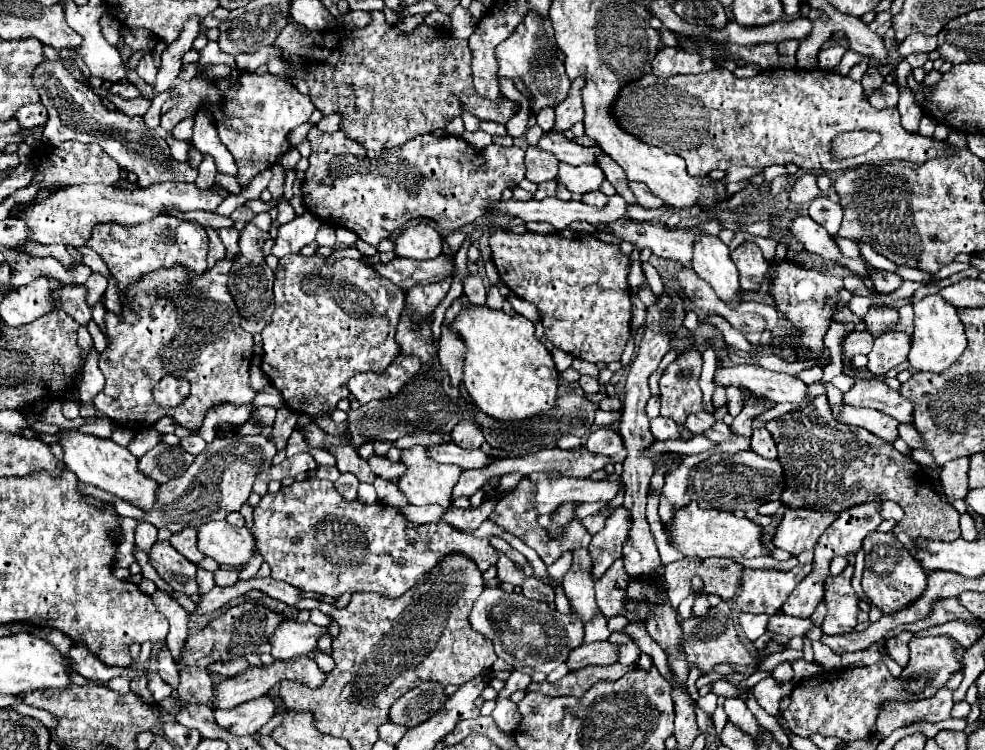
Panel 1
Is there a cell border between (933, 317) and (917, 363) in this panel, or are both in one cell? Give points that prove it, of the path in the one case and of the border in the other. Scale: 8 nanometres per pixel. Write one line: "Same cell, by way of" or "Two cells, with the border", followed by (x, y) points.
Same cell, by way of (934, 350)

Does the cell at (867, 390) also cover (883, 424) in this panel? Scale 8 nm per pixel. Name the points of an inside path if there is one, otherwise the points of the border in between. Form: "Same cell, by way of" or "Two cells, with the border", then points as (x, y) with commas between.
Two cells, with the border (843, 403), (848, 403), (855, 407), (870, 407), (884, 411), (887, 415), (891, 415), (893, 419), (897, 419), (899, 423)

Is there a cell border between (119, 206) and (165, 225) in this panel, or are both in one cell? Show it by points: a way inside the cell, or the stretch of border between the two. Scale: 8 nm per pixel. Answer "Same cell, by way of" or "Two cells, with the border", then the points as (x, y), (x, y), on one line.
Two cells, with the border (86, 245), (89, 239), (91, 239), (93, 229), (101, 223), (117, 222), (121, 225), (133, 226), (168, 214)

